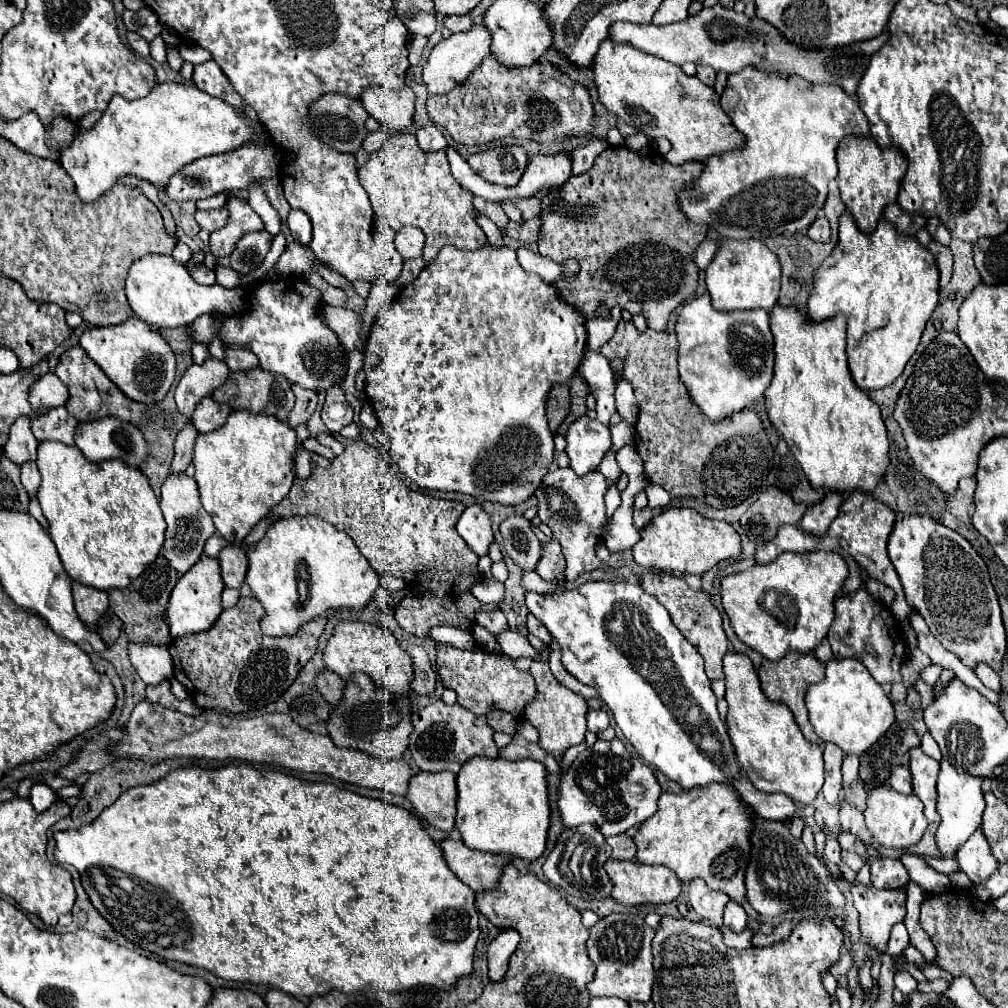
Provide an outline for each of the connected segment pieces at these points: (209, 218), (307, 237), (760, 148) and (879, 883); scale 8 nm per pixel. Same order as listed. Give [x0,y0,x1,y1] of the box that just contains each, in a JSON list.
[[195,207,229,233],[287,209,311,245],[677,67,869,237],[871,859,909,889]]

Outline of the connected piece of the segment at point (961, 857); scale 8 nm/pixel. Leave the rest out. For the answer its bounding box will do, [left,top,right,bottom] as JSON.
[955,827,999,883]

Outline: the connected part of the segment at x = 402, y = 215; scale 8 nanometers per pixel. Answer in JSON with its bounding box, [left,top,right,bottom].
[359,131,487,263]

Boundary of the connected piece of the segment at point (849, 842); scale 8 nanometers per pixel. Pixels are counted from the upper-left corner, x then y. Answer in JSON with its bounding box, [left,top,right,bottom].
[839,833,867,859]

